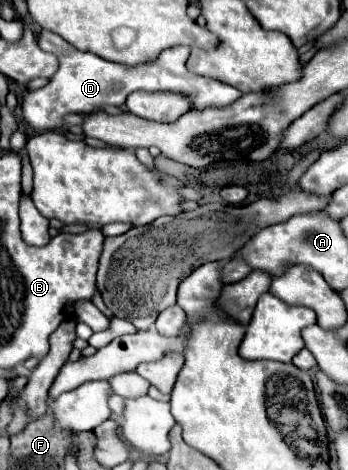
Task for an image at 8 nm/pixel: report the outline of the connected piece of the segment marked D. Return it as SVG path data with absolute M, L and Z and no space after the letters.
M43 29L39 33L39 47L43 51L57 55L57 59L61 63L57 73L49 79L49 83L45 87L41 87L37 91L25 89L25 93L23 93L25 121L33 129L39 129L39 131L61 129L65 117L73 115L73 113L89 115L89 113L101 111L105 105L123 107L129 93L133 93L137 89L143 89L143 91L181 91L183 95L193 97L193 109L211 107L211 105L225 107L243 95L241 91L237 91L231 85L189 73L185 67L185 61L187 61L185 45L165 49L159 53L157 59L141 63L137 67L113 63L113 61L107 61L95 53L87 53L87 51L83 53L83 51L75 49L73 45L69 45L63 37L59 37L53 31L47 31L47 29Z

